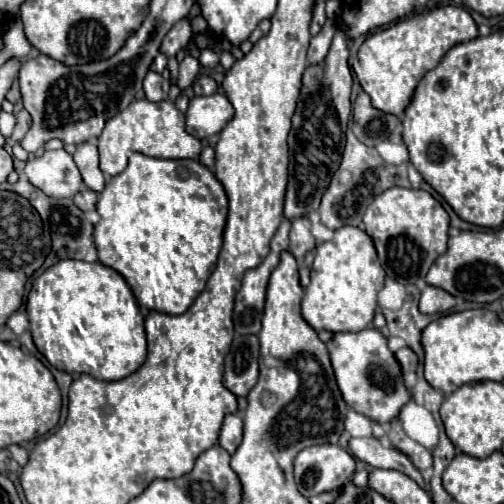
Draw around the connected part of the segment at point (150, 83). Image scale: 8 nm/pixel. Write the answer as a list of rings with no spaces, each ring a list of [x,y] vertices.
[[[148,71],[146,79],[144,79],[144,93],[146,93],[148,101],[164,101],[168,97],[168,89],[170,89],[168,79],[164,79],[156,71]]]

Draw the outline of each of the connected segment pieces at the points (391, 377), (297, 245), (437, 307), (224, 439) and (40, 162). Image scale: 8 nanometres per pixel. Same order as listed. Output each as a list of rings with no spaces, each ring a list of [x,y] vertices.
[[[364,329],[358,333],[336,333],[326,345],[330,351],[338,387],[348,407],[358,413],[364,413],[366,417],[378,423],[386,423],[398,417],[400,407],[410,401],[410,395],[404,387],[400,365],[390,353],[382,333],[378,329]]]
[[[302,217],[292,221],[288,251],[300,261],[306,255],[306,251],[310,251],[312,247],[314,247],[314,237],[310,235],[310,219]]]
[[[426,287],[420,297],[420,311],[422,313],[442,313],[454,307],[454,297],[450,293],[444,293],[444,289],[438,287]]]
[[[226,415],[222,429],[220,429],[220,439],[218,445],[224,447],[228,453],[234,453],[236,447],[242,441],[242,417],[238,415]]]
[[[64,149],[44,151],[44,155],[28,159],[24,173],[48,197],[74,197],[82,189],[80,171]]]

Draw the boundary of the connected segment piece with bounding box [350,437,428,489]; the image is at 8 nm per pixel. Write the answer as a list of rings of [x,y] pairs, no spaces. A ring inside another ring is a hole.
[[[376,437],[350,439],[350,449],[356,459],[368,463],[370,467],[396,469],[396,471],[402,471],[404,475],[408,475],[410,479],[414,479],[422,489],[426,489],[426,485],[428,485],[424,481],[422,473],[416,469],[416,465],[412,465],[412,461],[408,461],[408,457],[404,457],[404,453],[400,453],[400,449],[392,449],[388,443],[376,439]]]

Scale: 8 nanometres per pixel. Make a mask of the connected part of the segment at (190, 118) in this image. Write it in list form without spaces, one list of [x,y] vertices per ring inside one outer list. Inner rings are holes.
[[[214,93],[208,97],[192,97],[186,111],[186,129],[198,139],[220,133],[222,127],[232,119],[234,109],[226,95]]]

